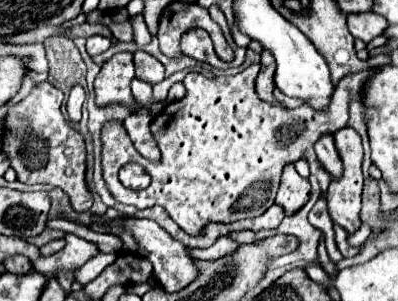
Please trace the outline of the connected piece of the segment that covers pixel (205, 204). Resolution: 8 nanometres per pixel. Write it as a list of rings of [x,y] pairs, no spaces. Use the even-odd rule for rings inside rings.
[[[253,64],[235,76],[217,78],[205,78],[199,72],[189,72],[183,80],[187,96],[171,102],[151,124],[151,132],[157,136],[161,148],[159,162],[137,154],[123,122],[107,122],[101,132],[103,176],[113,198],[123,204],[133,204],[137,210],[145,210],[155,204],[163,206],[185,232],[197,236],[209,222],[229,224],[261,216],[273,206],[283,168],[287,164],[295,164],[303,156],[309,156],[311,174],[325,176],[313,144],[319,136],[335,134],[347,124],[347,104],[351,100],[361,100],[359,92],[371,76],[371,70],[345,76],[331,96],[327,114],[323,114],[305,104],[295,110],[287,110],[277,104],[263,102],[255,92],[259,68],[259,64]],[[127,162],[137,162],[151,174],[153,184],[147,190],[129,190],[119,182],[117,174]]]

